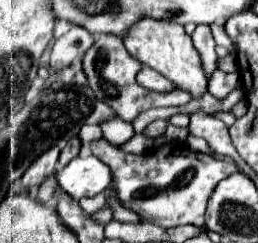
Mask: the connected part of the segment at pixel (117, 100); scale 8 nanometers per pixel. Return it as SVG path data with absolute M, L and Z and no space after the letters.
M103 34L85 54L83 58L83 70L87 74L89 86L95 92L95 96L109 104L109 108L113 108L117 112L117 116L121 116L121 120L125 122L133 122L141 112L149 110L149 108L159 108L159 106L183 106L191 100L189 92L175 88L169 94L159 94L159 92L151 92L145 90L137 84L135 76L141 68L141 62L135 60L123 46L123 40L119 36L113 34Z

